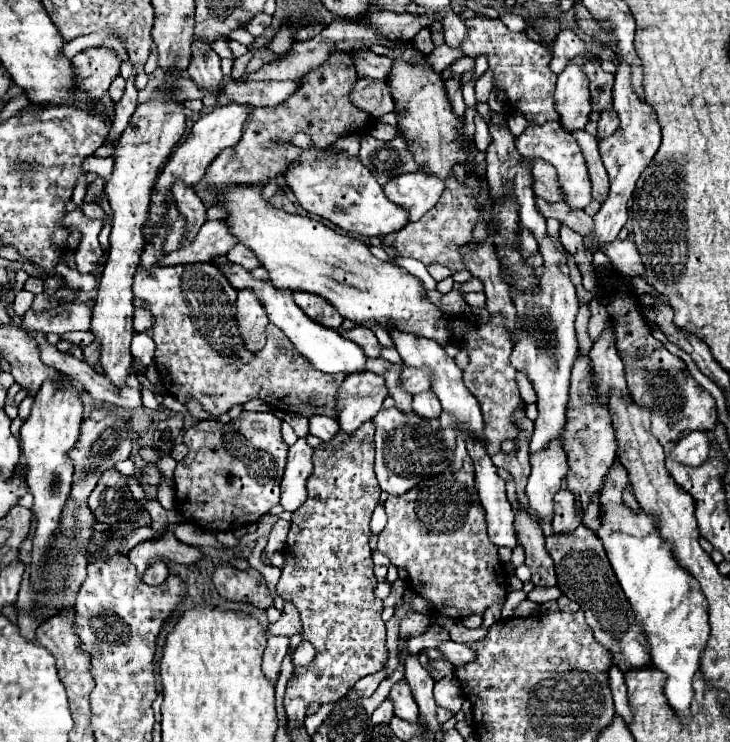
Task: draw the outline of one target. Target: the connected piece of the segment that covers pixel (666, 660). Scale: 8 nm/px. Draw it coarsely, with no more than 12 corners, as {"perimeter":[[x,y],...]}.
{"perimeter":[[608,472],[600,508],[612,570],[690,724],[708,644],[706,598]]}

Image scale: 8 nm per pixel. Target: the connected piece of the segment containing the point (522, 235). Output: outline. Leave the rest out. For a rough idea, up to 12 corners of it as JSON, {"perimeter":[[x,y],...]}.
{"perimeter":[[528,230],[518,232],[522,258],[538,252],[538,242]]}

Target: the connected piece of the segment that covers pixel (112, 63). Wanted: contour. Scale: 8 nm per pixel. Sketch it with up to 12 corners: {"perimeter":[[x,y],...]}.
{"perimeter":[[88,48],[72,58],[78,86],[94,98],[108,94],[120,56]]}

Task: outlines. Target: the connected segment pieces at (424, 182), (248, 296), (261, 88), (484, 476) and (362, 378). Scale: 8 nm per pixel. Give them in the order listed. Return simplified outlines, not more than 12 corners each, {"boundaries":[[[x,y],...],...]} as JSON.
{"boundaries":[[[426,172],[402,174],[384,186],[414,222],[438,202],[446,186]],[[240,290],[236,320],[252,352],[266,342],[266,310],[252,290]],[[300,80],[226,82],[228,100],[272,108]],[[468,442],[488,536],[516,548],[514,512],[486,448]],[[346,376],[336,410],[344,434],[368,422],[386,398],[384,378]]]}

